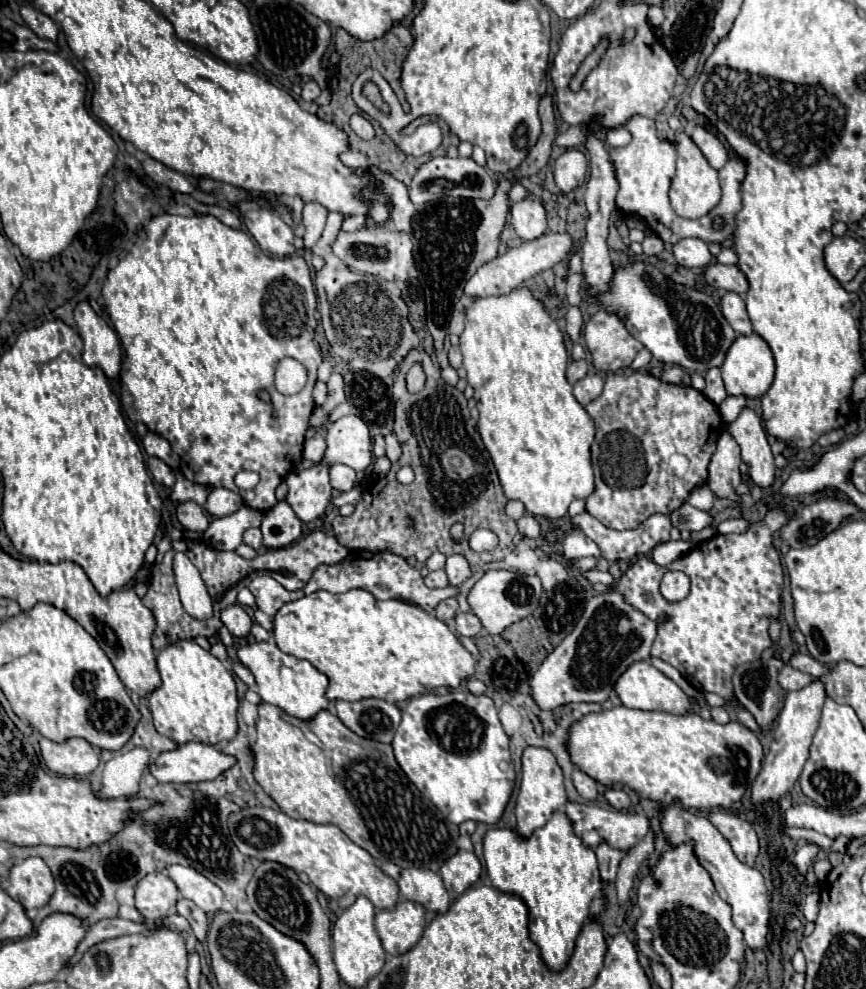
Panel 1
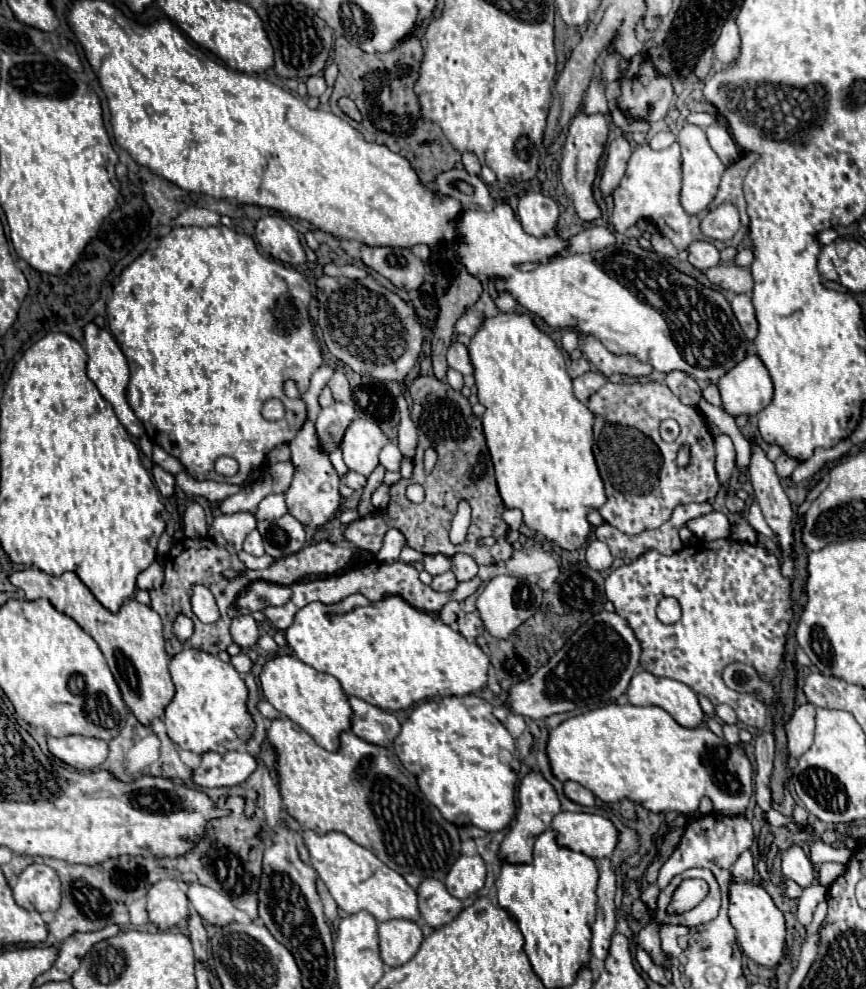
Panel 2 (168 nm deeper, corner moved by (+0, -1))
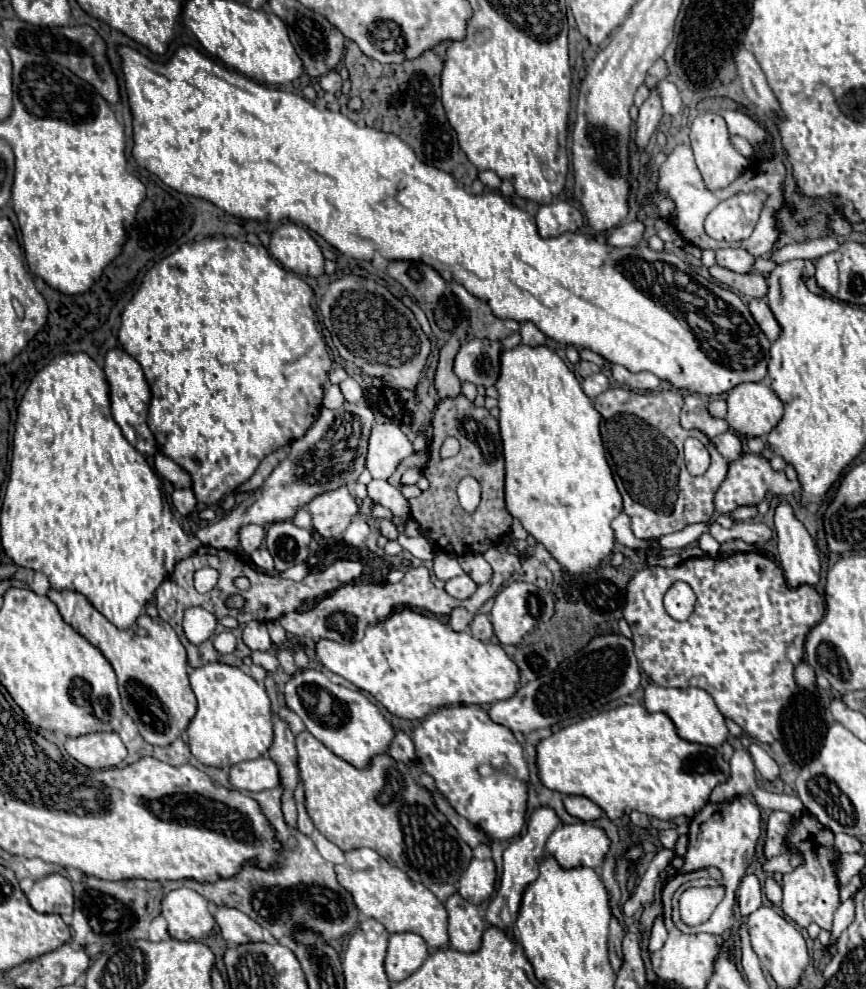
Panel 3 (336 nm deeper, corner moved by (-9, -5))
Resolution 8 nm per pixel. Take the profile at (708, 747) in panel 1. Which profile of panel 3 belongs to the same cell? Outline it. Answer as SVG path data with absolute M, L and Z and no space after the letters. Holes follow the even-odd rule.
M624 705L552 733L538 743L538 769L548 789L566 795L586 795L610 819L618 819L634 809L664 821L694 817L708 803L712 789L730 781L730 763L722 757L720 749L682 739L668 715L648 713L642 705Z

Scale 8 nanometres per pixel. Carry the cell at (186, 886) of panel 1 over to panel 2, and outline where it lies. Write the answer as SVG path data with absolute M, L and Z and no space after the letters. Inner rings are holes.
M193 883L187 887L187 897L191 907L203 917L205 923L225 927L233 921L233 903L215 889Z

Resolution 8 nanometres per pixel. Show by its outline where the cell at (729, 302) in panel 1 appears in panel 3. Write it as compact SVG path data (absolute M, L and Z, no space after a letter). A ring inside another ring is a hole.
M752 299L748 303L748 309L750 309L754 321L758 323L758 327L764 331L764 335L770 341L774 341L778 337L778 323L776 323L776 319L774 319L774 315L772 315L766 299Z

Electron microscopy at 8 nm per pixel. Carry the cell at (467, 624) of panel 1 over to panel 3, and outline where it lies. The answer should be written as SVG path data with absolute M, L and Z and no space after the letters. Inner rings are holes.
M480 613L474 615L474 619L470 623L470 633L480 641L490 641L494 635L494 629L492 629L488 615L480 615Z

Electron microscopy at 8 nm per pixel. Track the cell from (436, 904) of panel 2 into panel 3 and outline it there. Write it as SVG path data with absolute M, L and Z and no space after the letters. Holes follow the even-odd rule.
M458 893L450 895L444 901L444 907L448 911L448 935L450 935L450 947L470 953L480 947L480 937L484 931L484 921L478 915L478 907L472 903L466 903Z

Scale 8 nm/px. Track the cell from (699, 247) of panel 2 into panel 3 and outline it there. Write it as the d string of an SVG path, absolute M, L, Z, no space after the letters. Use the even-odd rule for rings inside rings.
M724 247L724 249L716 249L716 263L720 267L726 267L726 269L736 271L736 273L750 273L754 257L742 249Z

